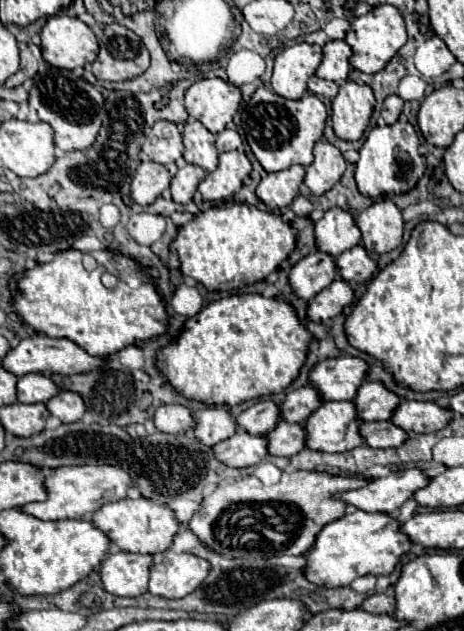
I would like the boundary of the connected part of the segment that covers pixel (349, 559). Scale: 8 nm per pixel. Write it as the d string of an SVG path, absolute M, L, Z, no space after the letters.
M348 506L346 515L338 521L328 523L316 537L316 547L308 553L308 565L306 565L306 575L312 583L326 585L326 587L342 587L350 585L352 579L360 575L390 575L394 567L400 563L400 559L410 551L414 543L410 543L408 535L402 535L402 523L396 517L390 517L386 513L368 513L357 507Z

